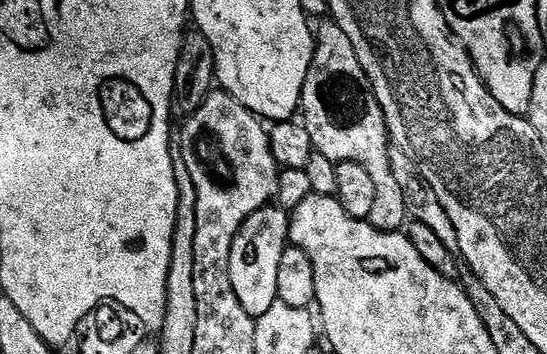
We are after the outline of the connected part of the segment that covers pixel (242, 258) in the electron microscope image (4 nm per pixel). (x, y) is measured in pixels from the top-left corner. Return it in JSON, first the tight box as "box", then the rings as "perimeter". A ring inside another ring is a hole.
{"box":[231,207,290,319],"perimeter":[[[266,207],[255,211],[241,224],[239,235],[233,238],[231,267],[231,287],[243,303],[243,311],[254,319],[262,317],[277,302],[279,283],[279,258],[283,256],[289,241],[290,214],[280,207]]]}

